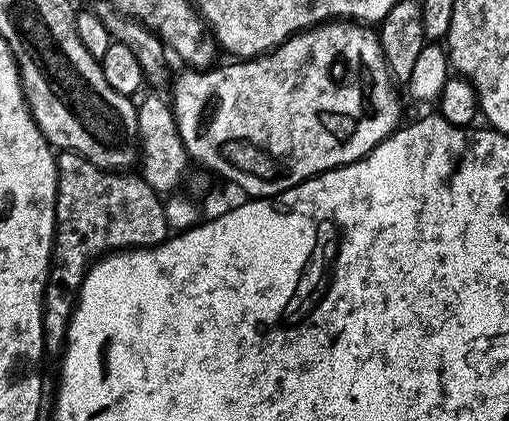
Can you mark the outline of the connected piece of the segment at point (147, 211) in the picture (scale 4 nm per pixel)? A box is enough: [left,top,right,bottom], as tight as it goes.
[44,151,169,356]

